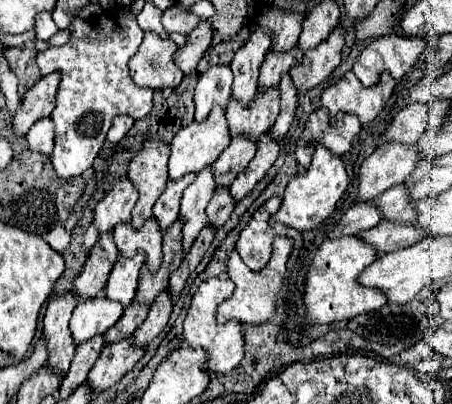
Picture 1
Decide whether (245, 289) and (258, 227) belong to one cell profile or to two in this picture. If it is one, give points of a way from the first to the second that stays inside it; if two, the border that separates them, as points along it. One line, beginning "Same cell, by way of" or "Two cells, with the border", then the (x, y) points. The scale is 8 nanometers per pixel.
Two cells, with the border (235, 250), (252, 271), (262, 271), (262, 269), (266, 268), (266, 265), (269, 265), (273, 251), (272, 245), (277, 236)

